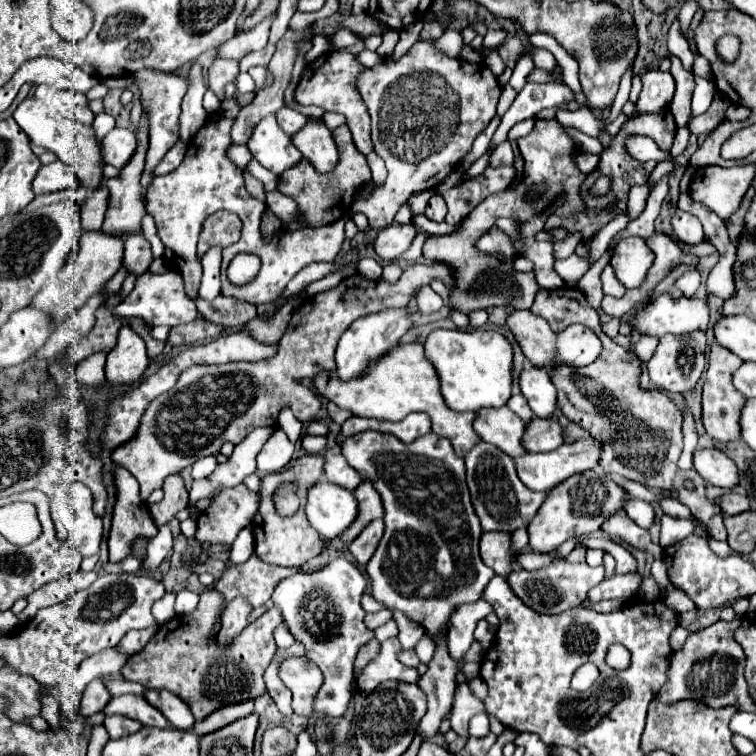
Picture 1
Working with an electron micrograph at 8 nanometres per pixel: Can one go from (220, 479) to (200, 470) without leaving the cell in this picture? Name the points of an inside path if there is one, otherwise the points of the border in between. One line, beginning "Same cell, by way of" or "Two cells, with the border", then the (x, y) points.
Two cells, with the border (193, 480), (200, 480), (209, 477), (214, 472), (214, 469), (216, 469), (218, 463)

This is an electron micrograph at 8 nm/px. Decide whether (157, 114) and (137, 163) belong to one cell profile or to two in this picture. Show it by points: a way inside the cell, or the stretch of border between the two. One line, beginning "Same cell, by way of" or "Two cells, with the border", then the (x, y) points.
Two cells, with the border (144, 195), (141, 192), (140, 179), (145, 167), (146, 153), (149, 149), (149, 123), (147, 112), (145, 112)

